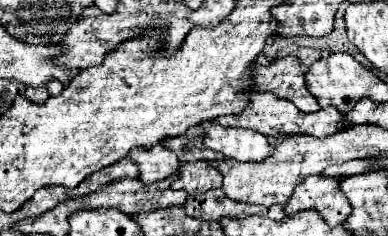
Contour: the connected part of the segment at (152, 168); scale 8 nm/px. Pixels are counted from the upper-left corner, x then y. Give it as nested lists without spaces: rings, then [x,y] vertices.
[[[162,142],[150,150],[134,148],[128,156],[138,164],[140,180],[144,184],[154,184],[158,180],[164,180],[172,176],[180,166],[180,162],[176,160],[176,154],[168,152],[168,148]]]

